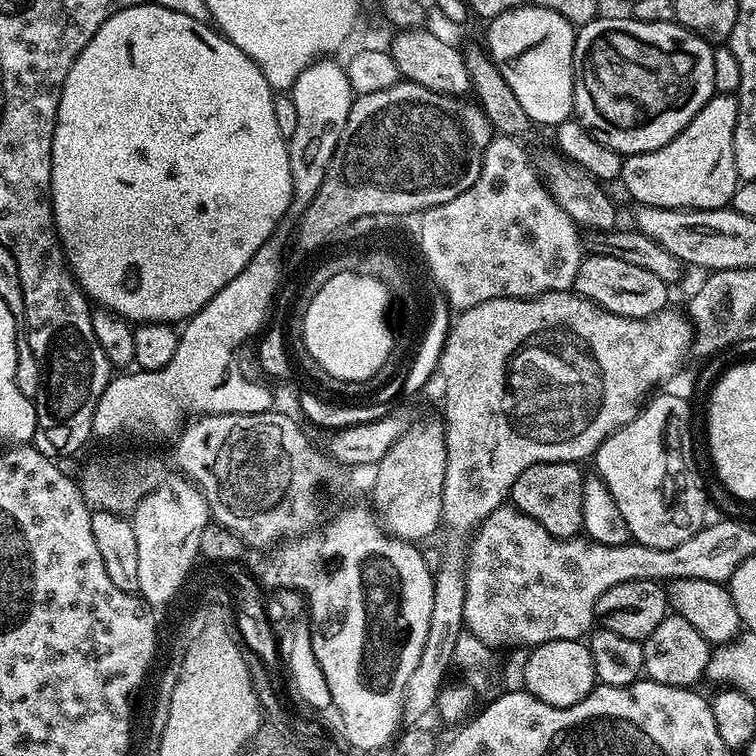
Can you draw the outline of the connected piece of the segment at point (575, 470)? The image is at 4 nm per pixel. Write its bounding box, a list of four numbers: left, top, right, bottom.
[512,462,585,537]

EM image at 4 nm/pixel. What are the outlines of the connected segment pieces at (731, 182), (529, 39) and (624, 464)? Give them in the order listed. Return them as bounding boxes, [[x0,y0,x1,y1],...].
[[619,94,738,210],[486,3,577,126],[594,395,710,548]]

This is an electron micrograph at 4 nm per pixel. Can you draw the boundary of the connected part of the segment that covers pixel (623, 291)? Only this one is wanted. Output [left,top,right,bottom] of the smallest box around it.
[574,254,669,320]

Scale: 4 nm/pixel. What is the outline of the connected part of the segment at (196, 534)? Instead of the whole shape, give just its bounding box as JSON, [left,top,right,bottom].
[130,475,210,604]

